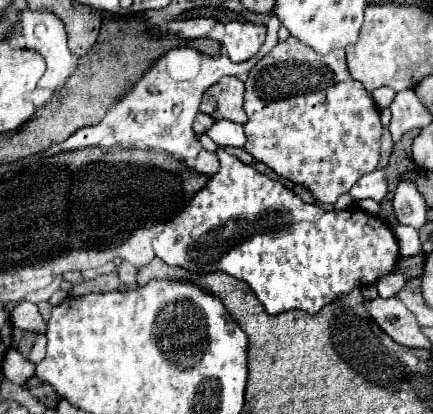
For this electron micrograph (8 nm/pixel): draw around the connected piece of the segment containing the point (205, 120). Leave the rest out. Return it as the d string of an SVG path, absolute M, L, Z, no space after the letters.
M198 113L196 115L196 119L194 119L194 125L192 125L192 129L194 129L194 133L196 135L202 135L202 133L206 133L208 129L210 129L210 125L214 123L214 119L210 117L210 115L206 115L206 113Z

